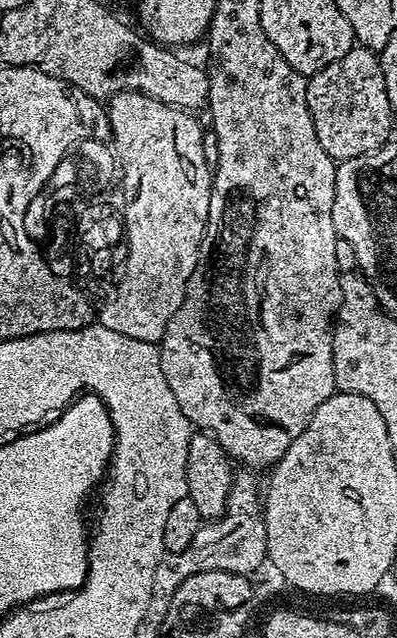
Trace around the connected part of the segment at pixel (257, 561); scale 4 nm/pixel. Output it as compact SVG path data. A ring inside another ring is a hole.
M240 470L232 477L228 508L218 520L201 523L194 542L181 552L165 555L158 570L154 570L154 586L149 613L162 614L168 609L168 600L190 578L199 572L229 572L235 576L251 577L268 560L268 543L262 515L261 493L256 493L256 480L251 471Z

